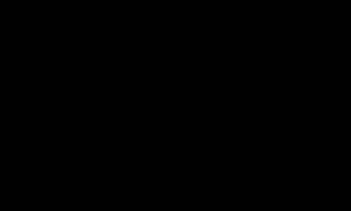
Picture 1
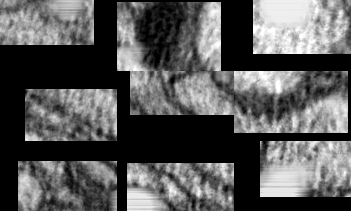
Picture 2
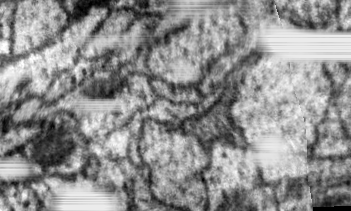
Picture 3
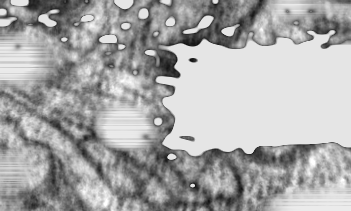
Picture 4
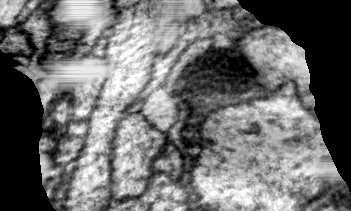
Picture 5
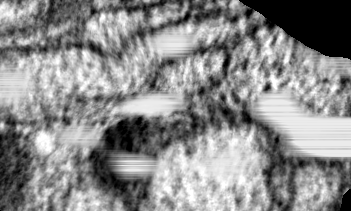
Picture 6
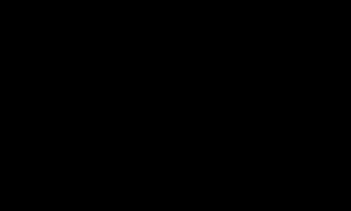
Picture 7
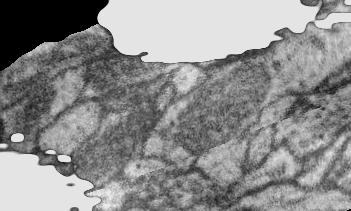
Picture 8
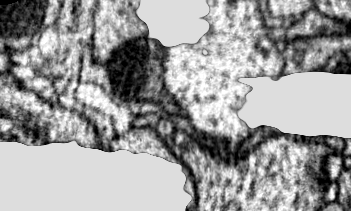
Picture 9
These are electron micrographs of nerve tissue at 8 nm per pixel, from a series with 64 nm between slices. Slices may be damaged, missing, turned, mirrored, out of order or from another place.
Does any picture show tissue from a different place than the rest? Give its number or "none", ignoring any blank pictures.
8

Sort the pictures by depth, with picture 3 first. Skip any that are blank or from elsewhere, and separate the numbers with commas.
3, 4, 9, 2, 6, 5

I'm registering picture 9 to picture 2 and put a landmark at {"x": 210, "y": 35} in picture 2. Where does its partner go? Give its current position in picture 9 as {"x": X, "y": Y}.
{"x": 174, "y": 69}

